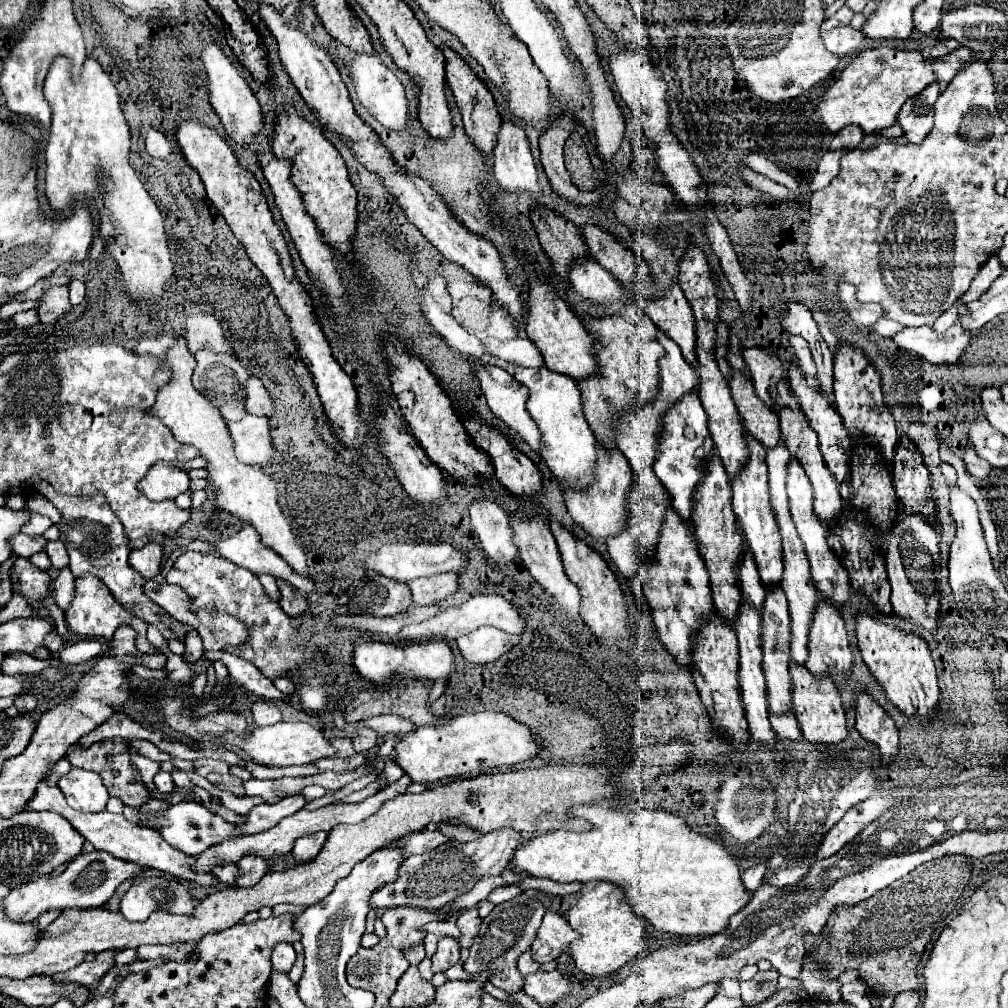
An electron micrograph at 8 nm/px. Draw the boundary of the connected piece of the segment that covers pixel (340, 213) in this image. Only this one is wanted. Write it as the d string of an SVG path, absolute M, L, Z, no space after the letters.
M289 106L287 110L277 110L277 114L275 114L275 128L273 128L273 136L271 136L271 148L273 148L275 156L289 158L293 162L293 166L291 166L291 180L303 192L305 208L309 208L309 214L313 216L313 220L315 220L319 232L321 232L323 240L331 246L333 254L335 254L335 250L343 252L343 254L349 254L351 252L349 240L351 240L351 234L353 234L353 228L355 228L355 222L357 222L357 208L355 208L357 206L357 192L355 192L353 184L349 182L343 158L339 156L335 146L323 136L321 126L315 124L315 122L309 122L301 114L301 110L297 106Z

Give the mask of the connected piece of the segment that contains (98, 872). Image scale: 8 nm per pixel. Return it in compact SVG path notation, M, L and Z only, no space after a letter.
M93 850L77 856L73 862L69 862L69 868L59 876L41 876L33 882L21 884L21 888L15 888L9 892L9 896L1 902L3 914L13 922L33 922L41 914L49 910L67 910L67 908L97 908L103 906L117 890L121 882L127 878L139 876L143 872L141 866L133 862L119 860L107 852Z

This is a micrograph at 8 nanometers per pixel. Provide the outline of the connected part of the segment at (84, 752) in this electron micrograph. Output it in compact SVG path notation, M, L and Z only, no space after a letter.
M113 738L113 740L103 740L103 742L95 742L89 748L79 748L77 744L73 748L69 748L67 752L67 760L71 762L71 766L77 768L85 768L85 770L93 770L101 776L105 788L109 790L111 796L121 798L127 806L139 808L143 802L149 800L149 792L141 782L139 772L131 766L129 762L129 754L125 748L125 740L123 738Z

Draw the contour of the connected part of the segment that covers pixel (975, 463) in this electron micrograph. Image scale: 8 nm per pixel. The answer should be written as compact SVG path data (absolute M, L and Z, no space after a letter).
M969 446L965 448L963 462L965 462L967 472L971 472L971 474L977 476L977 478L985 478L985 476L989 476L989 472L991 472L991 466L989 466L985 460L981 460L981 458L975 454L975 450L969 448Z

